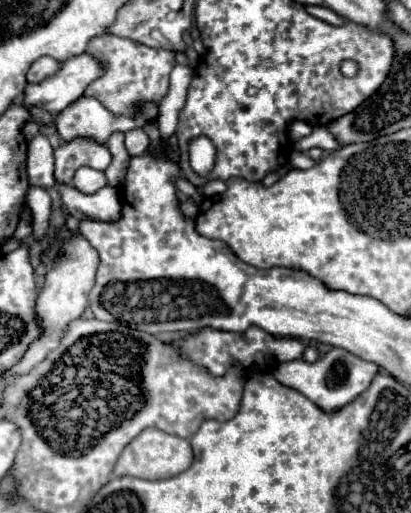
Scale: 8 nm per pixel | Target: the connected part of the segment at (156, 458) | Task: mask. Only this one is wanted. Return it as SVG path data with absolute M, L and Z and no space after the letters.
M145 428L135 440L131 440L125 450L121 452L113 474L115 476L133 476L133 478L143 478L143 480L163 480L177 476L185 472L193 462L193 452L191 444L185 438L171 436L163 430L157 428Z

